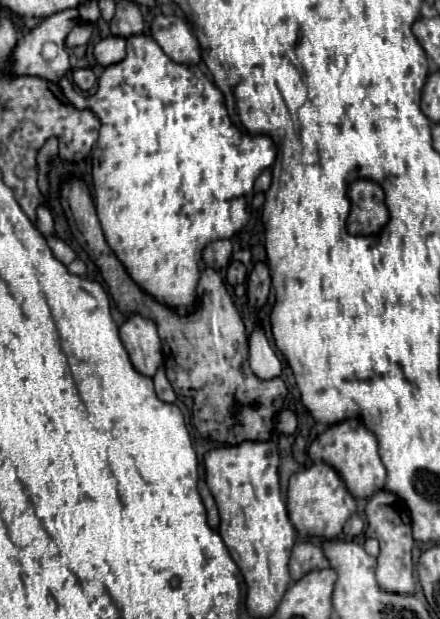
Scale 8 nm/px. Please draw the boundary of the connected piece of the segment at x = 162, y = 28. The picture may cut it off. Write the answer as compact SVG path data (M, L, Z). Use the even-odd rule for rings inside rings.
M156 16L152 36L166 56L178 64L200 64L200 46L188 22L180 16Z

